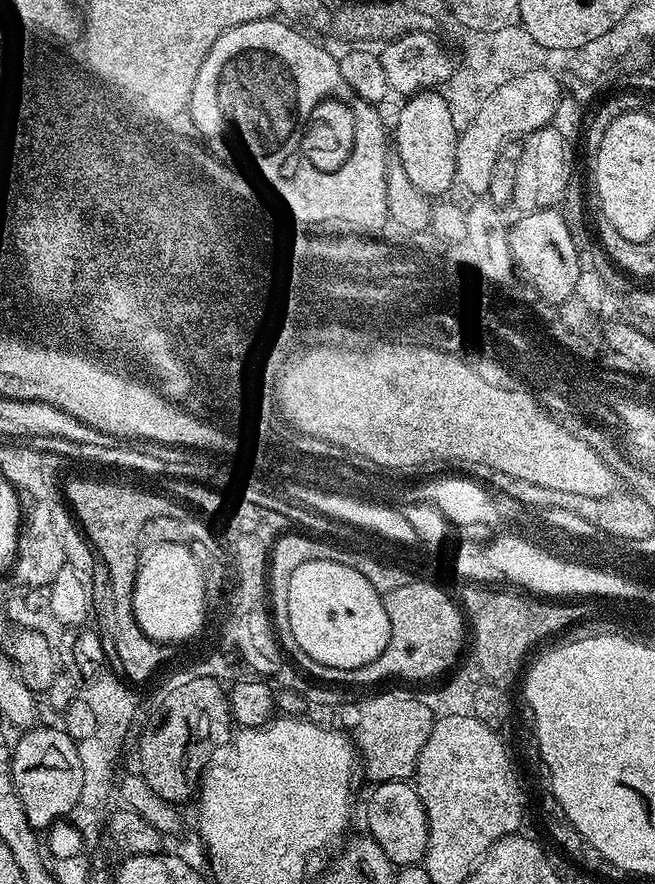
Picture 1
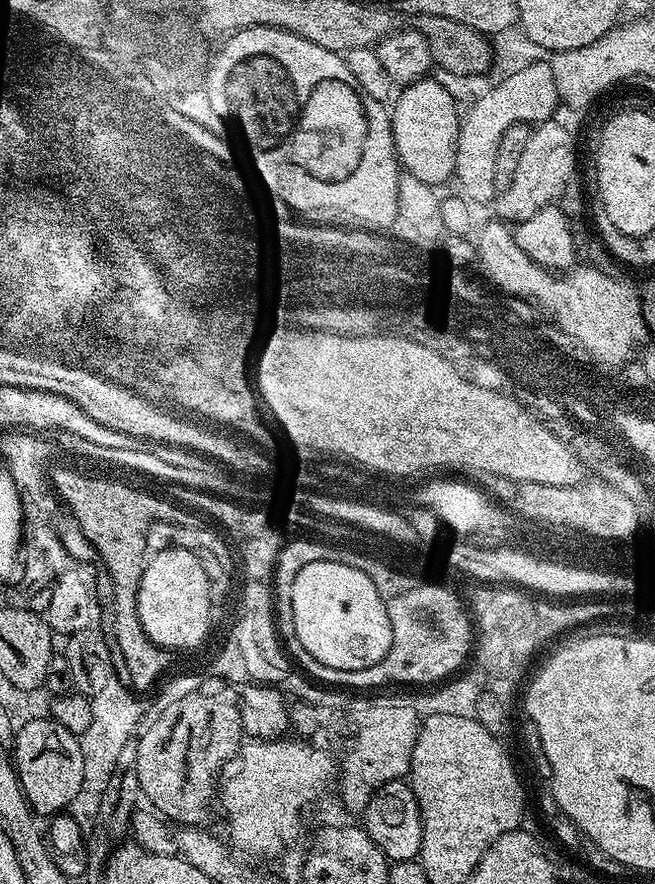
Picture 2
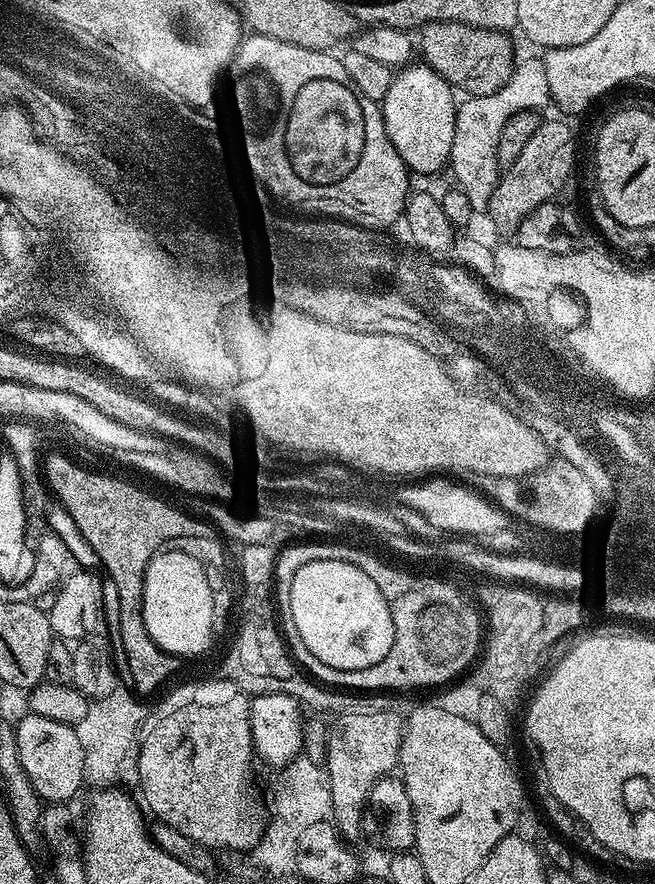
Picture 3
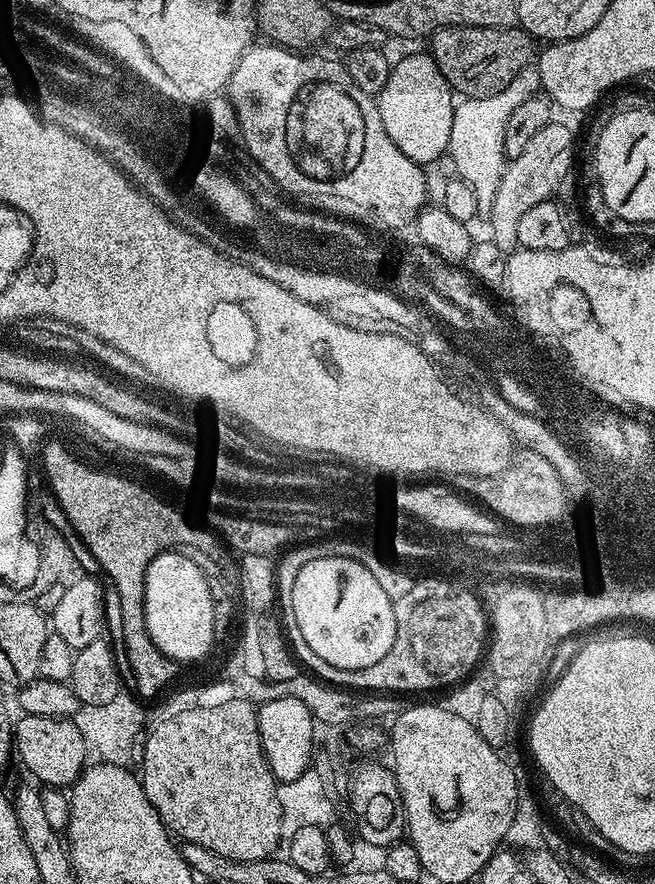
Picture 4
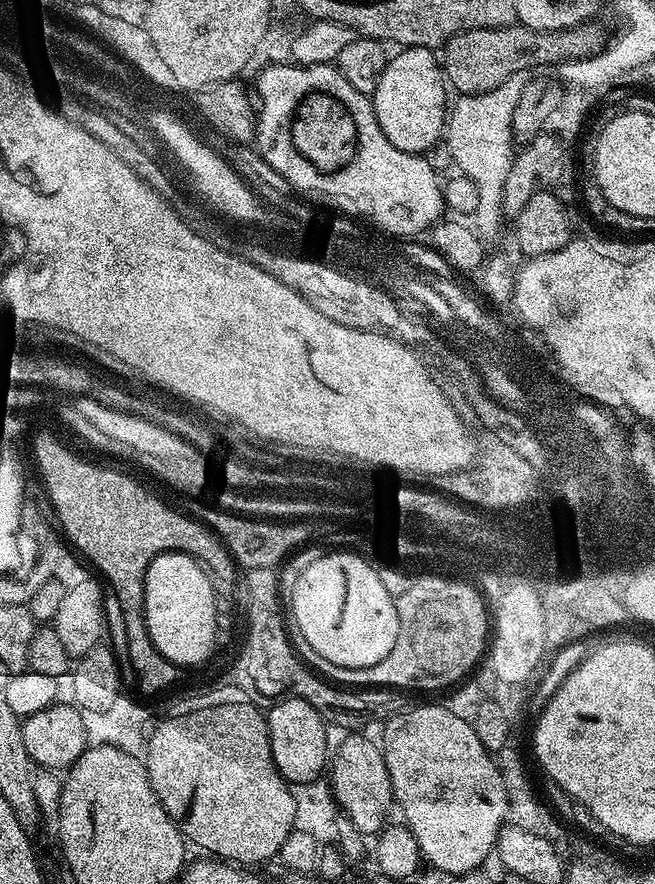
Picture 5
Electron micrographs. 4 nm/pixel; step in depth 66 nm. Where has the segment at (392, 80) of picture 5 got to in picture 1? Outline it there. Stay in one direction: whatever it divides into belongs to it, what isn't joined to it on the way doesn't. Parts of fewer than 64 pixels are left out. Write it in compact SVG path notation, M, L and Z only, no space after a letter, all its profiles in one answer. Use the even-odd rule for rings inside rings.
M429 90L427 92L418 92L414 96L409 96L403 101L400 113L396 116L396 136L394 132L394 152L402 162L402 170L426 194L429 198L443 197L444 191L451 184L457 183L456 179L456 141L458 139L458 129L451 118L451 106L444 99L439 91Z

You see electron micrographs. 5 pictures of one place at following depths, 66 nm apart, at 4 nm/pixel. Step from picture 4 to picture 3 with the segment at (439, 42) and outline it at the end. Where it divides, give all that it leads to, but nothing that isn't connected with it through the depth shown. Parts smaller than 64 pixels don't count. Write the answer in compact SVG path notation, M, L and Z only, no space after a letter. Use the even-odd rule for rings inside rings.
M435 20L425 24L418 32L418 52L423 63L428 64L448 84L458 83L475 89L475 94L494 94L508 79L517 63L518 56L512 53L511 35L466 26L458 22Z

